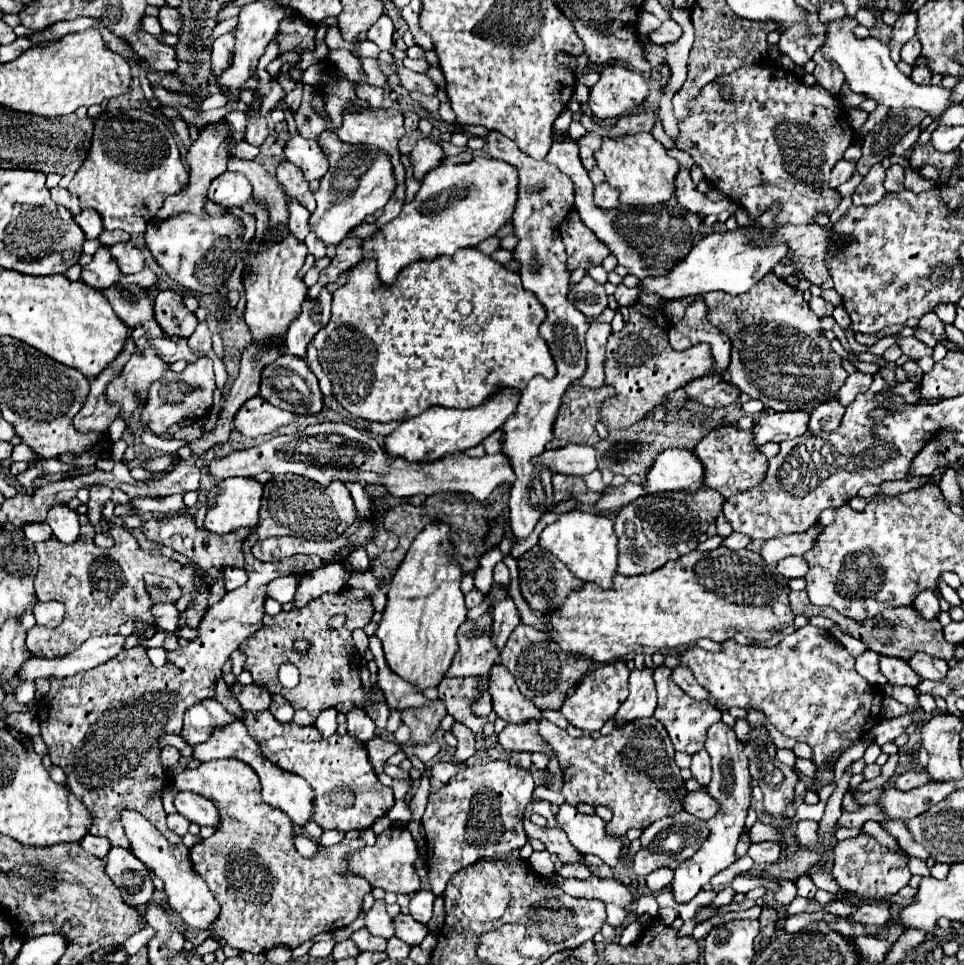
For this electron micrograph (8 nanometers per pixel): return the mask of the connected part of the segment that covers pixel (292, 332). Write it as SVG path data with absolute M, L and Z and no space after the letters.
M324 289L318 299L304 301L302 313L286 333L286 353L294 357L306 357L306 345L330 321L330 303L332 295L328 289Z

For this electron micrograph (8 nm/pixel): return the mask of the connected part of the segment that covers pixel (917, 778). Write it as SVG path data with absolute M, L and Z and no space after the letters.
M910 769L902 775L898 775L894 787L900 789L900 791L910 791L914 787L920 787L926 783L926 771L924 769Z

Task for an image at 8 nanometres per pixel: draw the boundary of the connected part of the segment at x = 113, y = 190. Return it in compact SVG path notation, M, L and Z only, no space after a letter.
M106 109L94 119L94 137L90 147L90 157L84 161L82 171L78 171L68 187L70 193L78 195L80 207L94 209L102 217L102 227L106 231L126 231L138 235L146 231L148 221L156 215L168 195L180 193L188 185L188 171L180 159L180 151L172 131L166 127L162 117L140 111L140 109Z

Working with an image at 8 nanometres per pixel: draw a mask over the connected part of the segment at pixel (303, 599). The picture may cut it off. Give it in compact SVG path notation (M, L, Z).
M342 563L320 567L300 581L296 589L294 605L304 607L314 597L320 597L324 593L338 593L348 585L348 579L350 579L350 571Z

